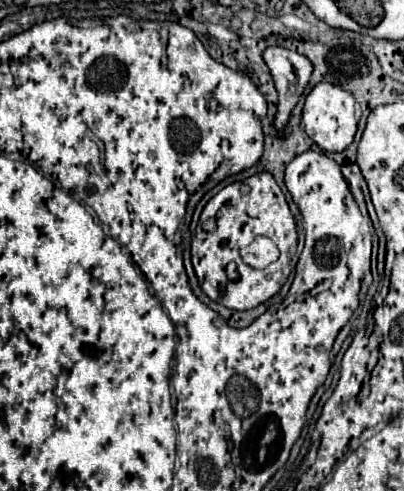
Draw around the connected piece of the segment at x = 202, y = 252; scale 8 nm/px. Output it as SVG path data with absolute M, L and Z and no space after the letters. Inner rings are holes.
M268 172L254 174L244 182L234 182L222 188L204 208L200 224L192 240L192 266L206 296L230 310L250 310L280 292L290 272L296 268L298 234L294 216L286 204L286 196ZM258 234L268 236L280 250L280 258L264 270L248 268L240 258L240 248L248 246ZM236 262L242 280L230 282L224 266Z

